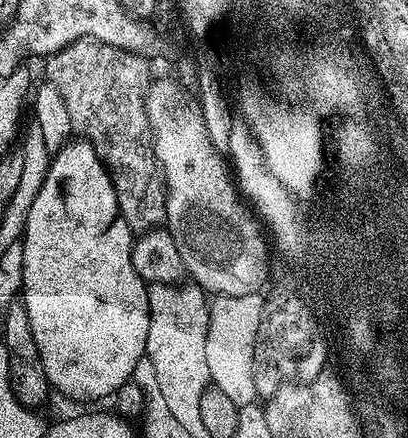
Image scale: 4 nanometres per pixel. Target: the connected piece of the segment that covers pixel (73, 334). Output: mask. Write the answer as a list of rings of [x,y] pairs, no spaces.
[[[69,140],[64,143],[50,157],[49,168],[45,173],[42,186],[38,194],[31,201],[30,211],[27,212],[23,237],[20,239],[21,255],[21,294],[27,308],[27,320],[31,320],[31,336],[35,354],[41,357],[39,369],[45,374],[46,380],[54,391],[57,390],[65,398],[74,398],[77,402],[97,402],[100,398],[108,399],[120,388],[123,383],[133,377],[133,365],[145,357],[145,345],[147,344],[147,328],[149,327],[149,291],[147,284],[135,272],[135,264],[131,264],[131,252],[135,235],[130,230],[127,220],[119,212],[119,204],[115,196],[113,182],[109,179],[109,172],[101,162],[101,157],[95,152],[95,148],[84,140]]]

